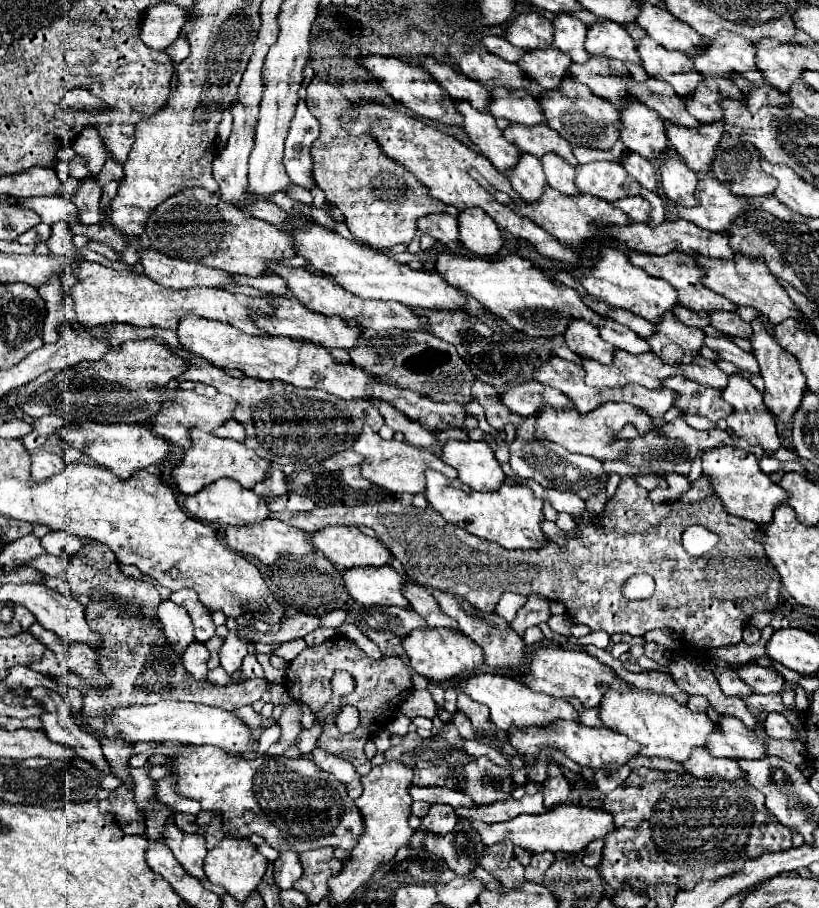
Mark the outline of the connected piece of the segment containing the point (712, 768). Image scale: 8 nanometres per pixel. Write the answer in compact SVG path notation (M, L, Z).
M695 747L691 751L691 757L683 761L681 767L689 775L703 777L703 779L723 779L723 781L743 779L743 771L739 771L739 765L735 759L711 757L705 747Z

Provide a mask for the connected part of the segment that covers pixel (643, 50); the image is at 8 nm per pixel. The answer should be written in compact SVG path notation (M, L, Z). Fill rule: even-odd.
M643 37L637 45L641 55L641 65L649 77L667 81L673 85L675 93L685 97L691 95L703 77L695 71L691 59L681 51L667 51L663 45L655 43L651 37Z

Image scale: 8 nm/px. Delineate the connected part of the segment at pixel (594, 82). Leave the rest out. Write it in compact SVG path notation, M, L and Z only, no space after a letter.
M589 57L587 63L571 63L569 77L573 81L585 83L591 91L613 105L619 105L627 93L627 85L621 75L629 75L621 61L609 57Z

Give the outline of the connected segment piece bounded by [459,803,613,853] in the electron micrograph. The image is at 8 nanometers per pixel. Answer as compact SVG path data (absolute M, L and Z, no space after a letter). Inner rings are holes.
M563 803L561 807L557 805L555 809L551 809L551 811L543 813L543 815L519 815L519 817L515 817L511 821L493 823L493 825L481 823L481 821L471 821L471 819L459 819L459 823L473 827L485 845L511 841L513 845L523 847L523 849L527 849L531 853L581 851L589 841L603 839L613 827L611 813L607 813L603 809L591 809L591 807L567 805L567 803Z

